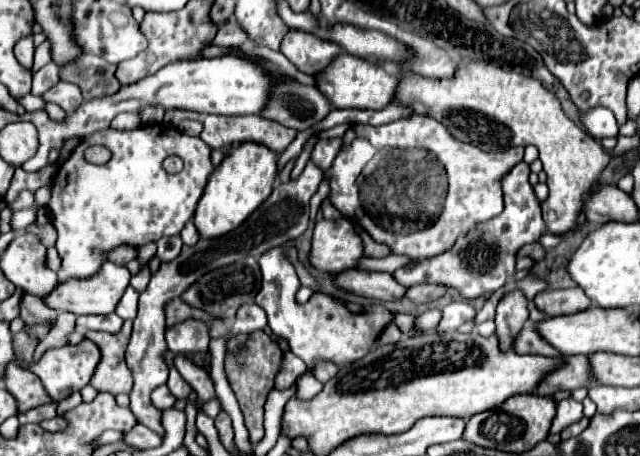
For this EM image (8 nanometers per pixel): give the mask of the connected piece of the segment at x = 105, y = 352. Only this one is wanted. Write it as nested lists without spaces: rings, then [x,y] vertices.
[[[124,322],[122,330],[116,334],[108,332],[86,332],[86,338],[96,342],[102,350],[102,360],[92,376],[92,386],[98,392],[110,392],[110,394],[130,394],[132,390],[132,374],[126,366],[124,352],[130,340],[132,322]]]

